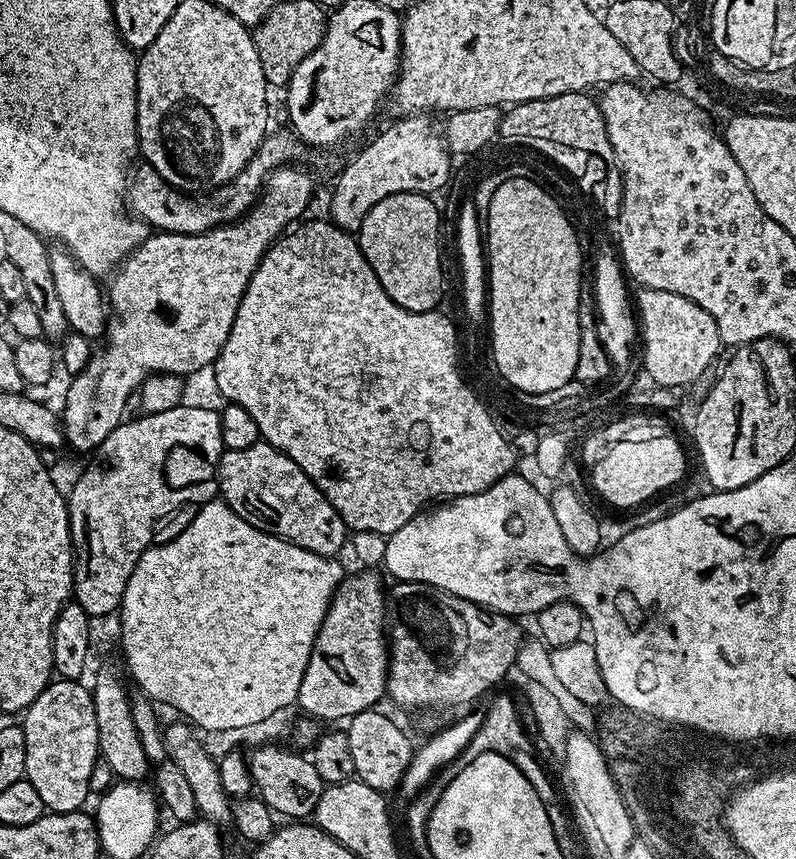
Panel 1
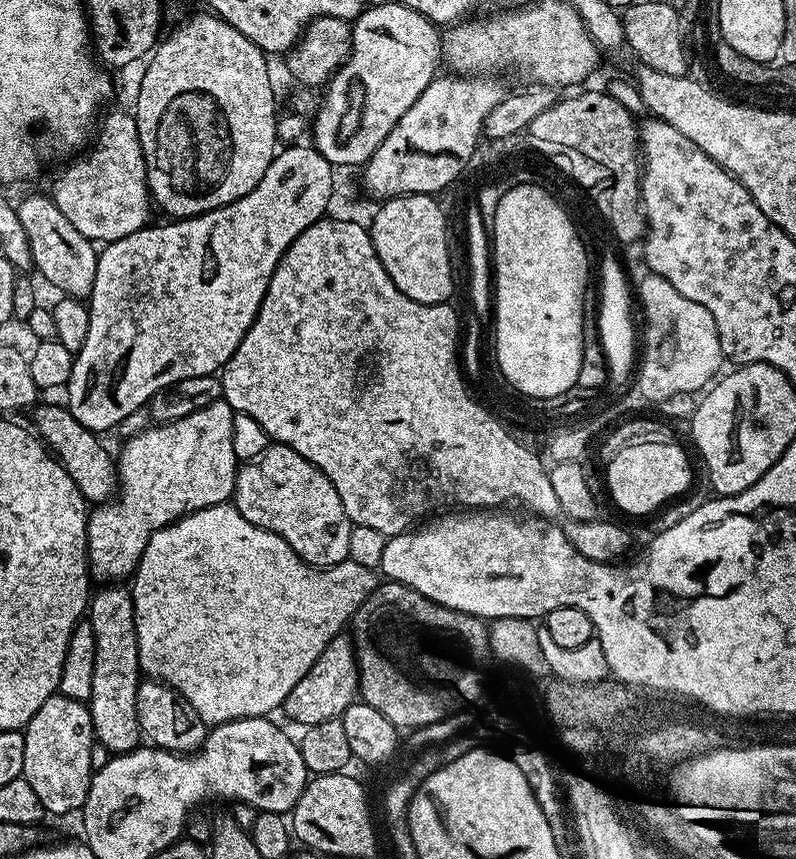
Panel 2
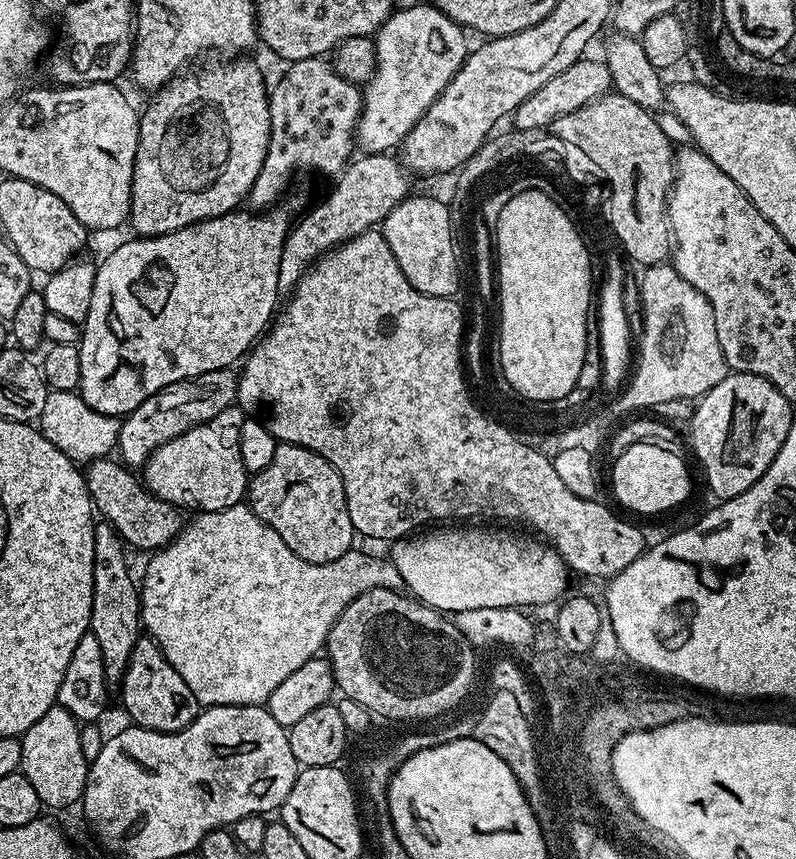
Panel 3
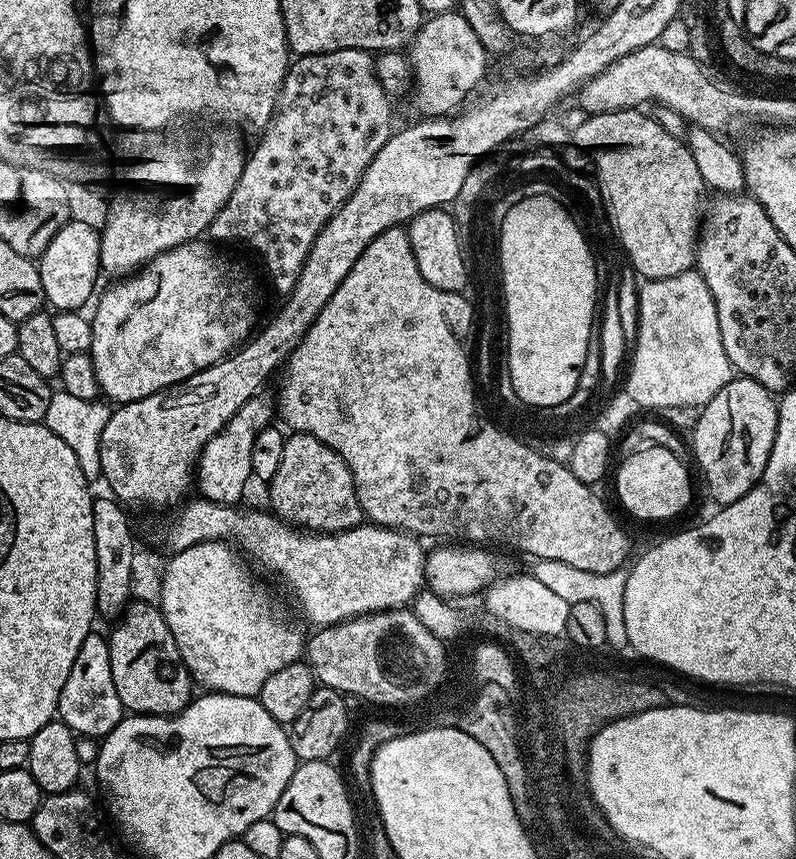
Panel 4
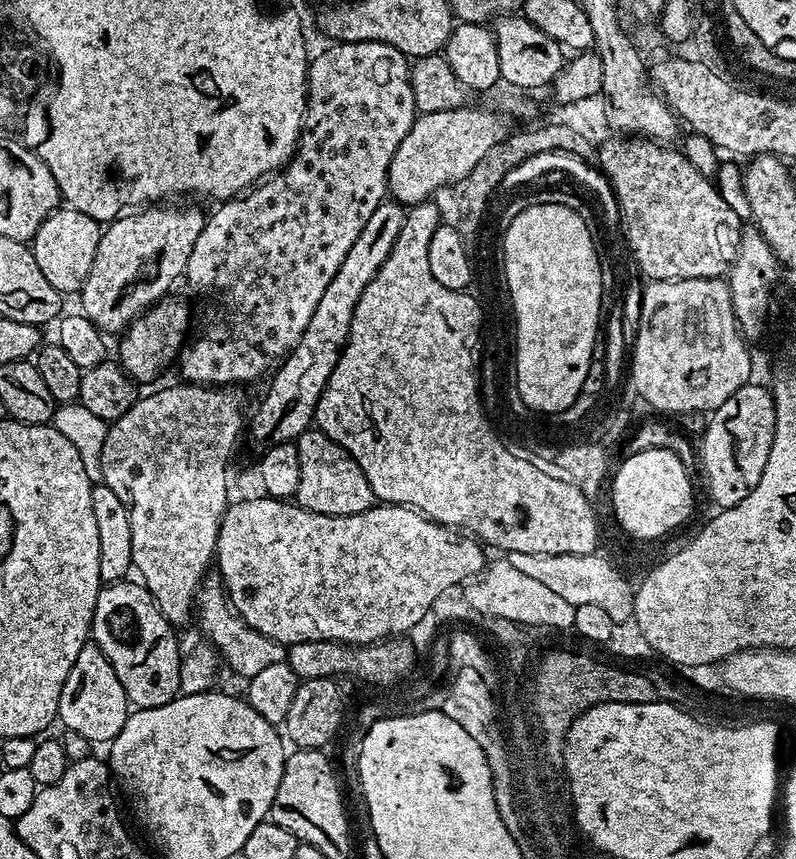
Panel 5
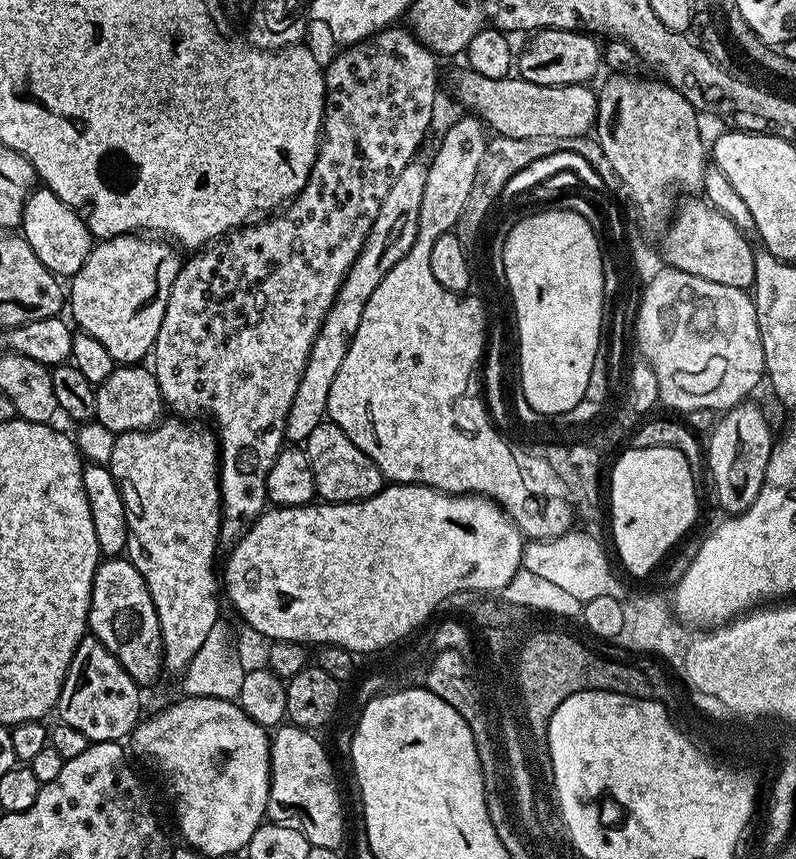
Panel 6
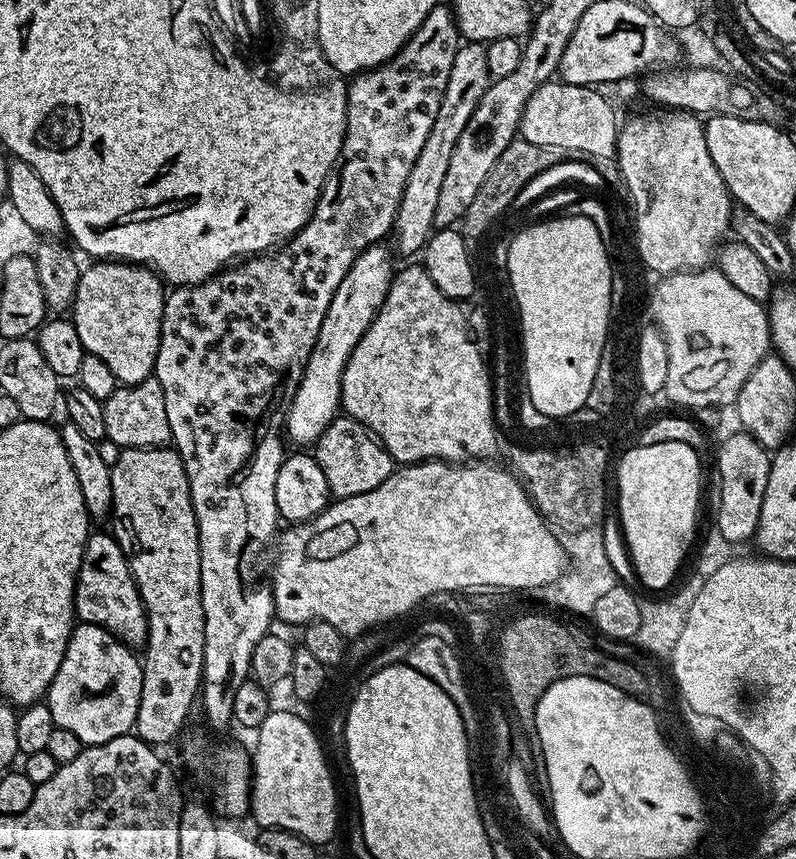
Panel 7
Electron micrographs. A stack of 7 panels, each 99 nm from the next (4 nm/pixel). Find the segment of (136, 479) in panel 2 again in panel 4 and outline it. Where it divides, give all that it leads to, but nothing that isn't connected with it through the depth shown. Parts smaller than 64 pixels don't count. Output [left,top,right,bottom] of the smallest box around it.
[194,394,274,505]

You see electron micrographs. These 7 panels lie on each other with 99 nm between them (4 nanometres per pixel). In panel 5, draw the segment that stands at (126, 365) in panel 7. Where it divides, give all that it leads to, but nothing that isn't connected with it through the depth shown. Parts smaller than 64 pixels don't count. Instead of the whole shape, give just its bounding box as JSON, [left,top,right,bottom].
[78,206,205,334]

